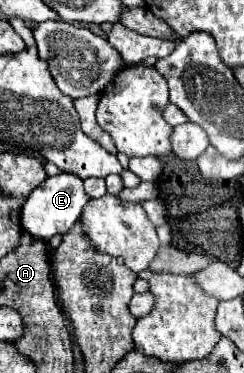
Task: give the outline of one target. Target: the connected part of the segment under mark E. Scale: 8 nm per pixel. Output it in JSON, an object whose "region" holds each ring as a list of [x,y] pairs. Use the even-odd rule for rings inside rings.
{"region":[[[65,172],[57,176],[49,176],[41,186],[37,186],[29,194],[27,204],[21,210],[23,230],[27,230],[33,236],[33,240],[41,240],[41,242],[51,240],[55,234],[65,234],[79,220],[87,200],[91,198],[83,190],[83,180],[79,176]]]}

